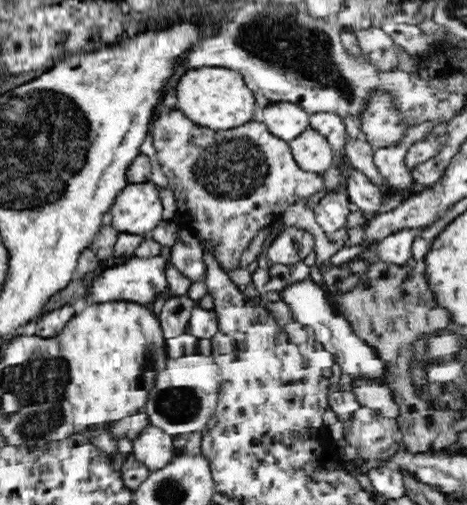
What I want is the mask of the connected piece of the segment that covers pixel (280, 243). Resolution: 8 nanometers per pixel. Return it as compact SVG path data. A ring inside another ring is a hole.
M288 226L268 247L268 255L272 263L280 265L294 265L304 261L305 257L314 249L312 234Z

